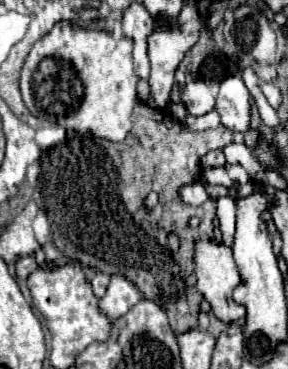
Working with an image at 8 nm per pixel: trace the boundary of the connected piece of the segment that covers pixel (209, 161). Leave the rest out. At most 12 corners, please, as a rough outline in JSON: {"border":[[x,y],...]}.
{"border":[[209,151],[201,159],[203,167],[223,167],[223,151]]}

